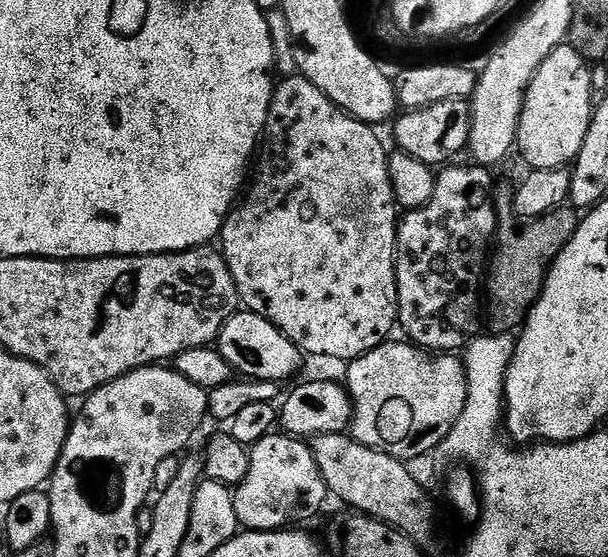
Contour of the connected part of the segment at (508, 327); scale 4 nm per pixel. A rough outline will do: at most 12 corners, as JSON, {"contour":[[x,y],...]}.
{"contour":[[569,208],[499,216],[484,325],[513,334],[578,230]]}

